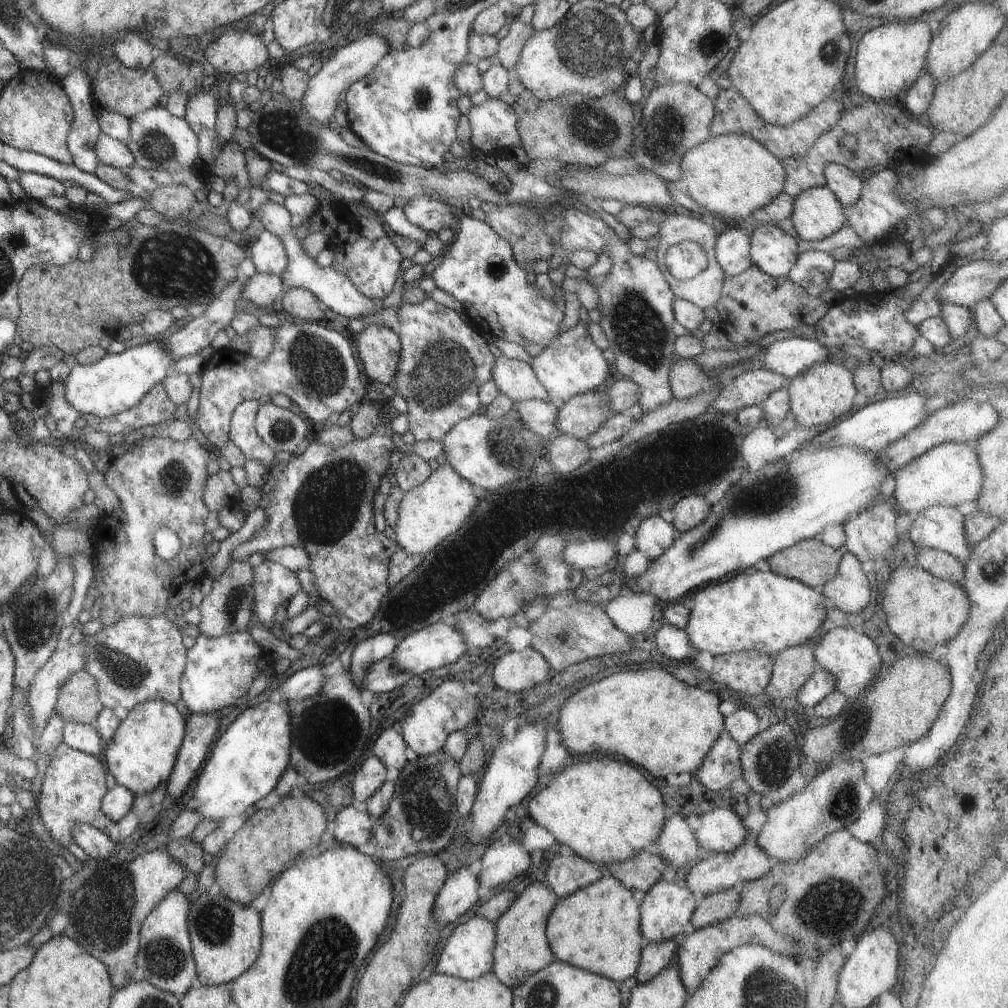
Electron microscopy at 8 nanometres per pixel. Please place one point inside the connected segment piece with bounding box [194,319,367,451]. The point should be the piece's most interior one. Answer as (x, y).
(313, 366)

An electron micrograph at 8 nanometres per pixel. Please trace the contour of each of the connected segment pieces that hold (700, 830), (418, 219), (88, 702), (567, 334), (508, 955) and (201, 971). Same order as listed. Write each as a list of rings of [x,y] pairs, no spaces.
[[[716,809],[697,815],[698,827],[693,830],[693,838],[697,846],[714,853],[730,853],[734,851],[745,839],[751,839],[741,817],[729,809]]]
[[[428,195],[409,198],[401,208],[409,223],[423,230],[427,235],[437,233],[441,228],[455,225],[455,216],[449,206]]]
[[[79,670],[61,684],[54,712],[64,723],[91,724],[102,709],[95,692],[95,680],[85,670]]]
[[[579,320],[575,326],[555,335],[553,340],[543,347],[543,351],[532,358],[530,367],[549,400],[555,397],[566,401],[573,395],[593,391],[599,384],[606,384],[613,378],[612,369],[603,359],[601,351],[589,338],[585,320]]]
[[[533,882],[526,886],[519,896],[503,890],[494,894],[477,908],[474,916],[490,920],[495,925],[495,946],[492,950],[492,973],[506,987],[515,988],[533,972],[545,968],[553,955],[545,942],[545,924],[551,908],[558,898],[545,884]]]
[[[215,882],[209,890],[190,897],[187,932],[197,974],[195,981],[200,985],[228,985],[255,962],[260,951],[259,913],[249,904],[239,904],[225,898]]]

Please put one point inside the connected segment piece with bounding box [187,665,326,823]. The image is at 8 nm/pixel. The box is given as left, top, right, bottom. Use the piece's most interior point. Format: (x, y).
(244, 764)

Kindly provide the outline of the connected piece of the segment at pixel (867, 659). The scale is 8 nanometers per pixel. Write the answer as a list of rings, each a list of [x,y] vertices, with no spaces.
[[[837,627],[828,630],[812,648],[817,665],[835,677],[834,690],[839,691],[848,700],[854,699],[861,691],[869,687],[877,674],[884,668],[884,662],[877,655],[877,647],[871,639],[859,630]]]

